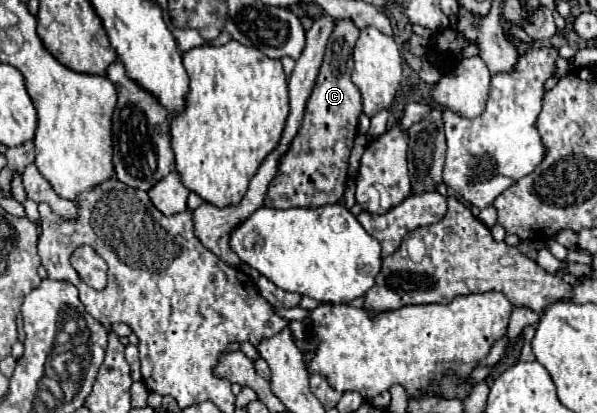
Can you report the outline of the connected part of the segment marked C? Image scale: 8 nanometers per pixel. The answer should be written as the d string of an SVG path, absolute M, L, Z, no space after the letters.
M339 20L335 24L313 92L305 106L303 124L295 134L295 138L291 140L289 150L279 160L277 174L271 180L265 194L265 206L319 208L325 204L337 204L343 198L347 184L349 154L357 136L359 116L363 114L361 92L351 82L351 70L353 70L351 52L357 36L359 28L351 20Z

